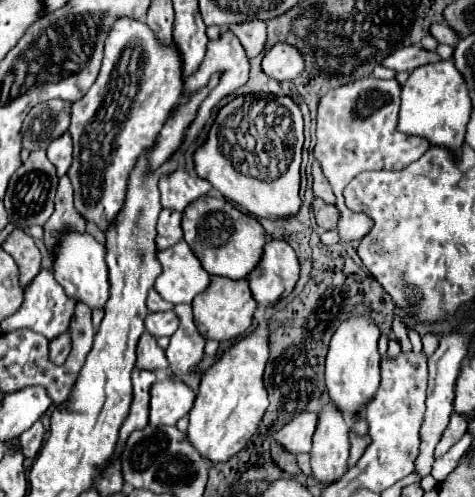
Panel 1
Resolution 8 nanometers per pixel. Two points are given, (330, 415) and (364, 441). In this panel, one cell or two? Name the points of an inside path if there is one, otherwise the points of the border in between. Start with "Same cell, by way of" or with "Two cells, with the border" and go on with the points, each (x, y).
Two cells, with the border (349, 469), (347, 466), (347, 462), (350, 452), (349, 433), (351, 431)

